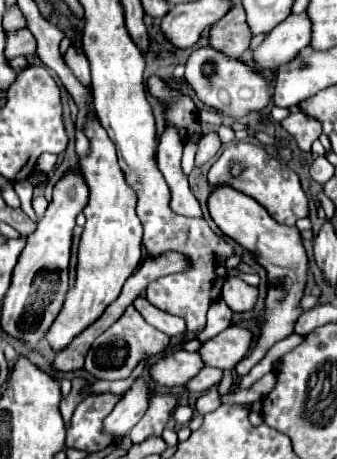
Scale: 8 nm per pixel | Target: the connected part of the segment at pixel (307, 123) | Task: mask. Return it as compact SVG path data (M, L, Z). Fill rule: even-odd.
M293 112L281 124L297 140L297 146L303 154L307 154L311 144L321 136L321 122L317 122L317 118L309 118L305 112Z

